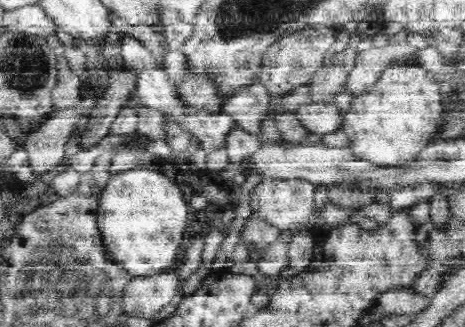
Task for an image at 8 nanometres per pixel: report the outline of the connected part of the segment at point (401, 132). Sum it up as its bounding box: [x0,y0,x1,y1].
[342,64,442,166]

